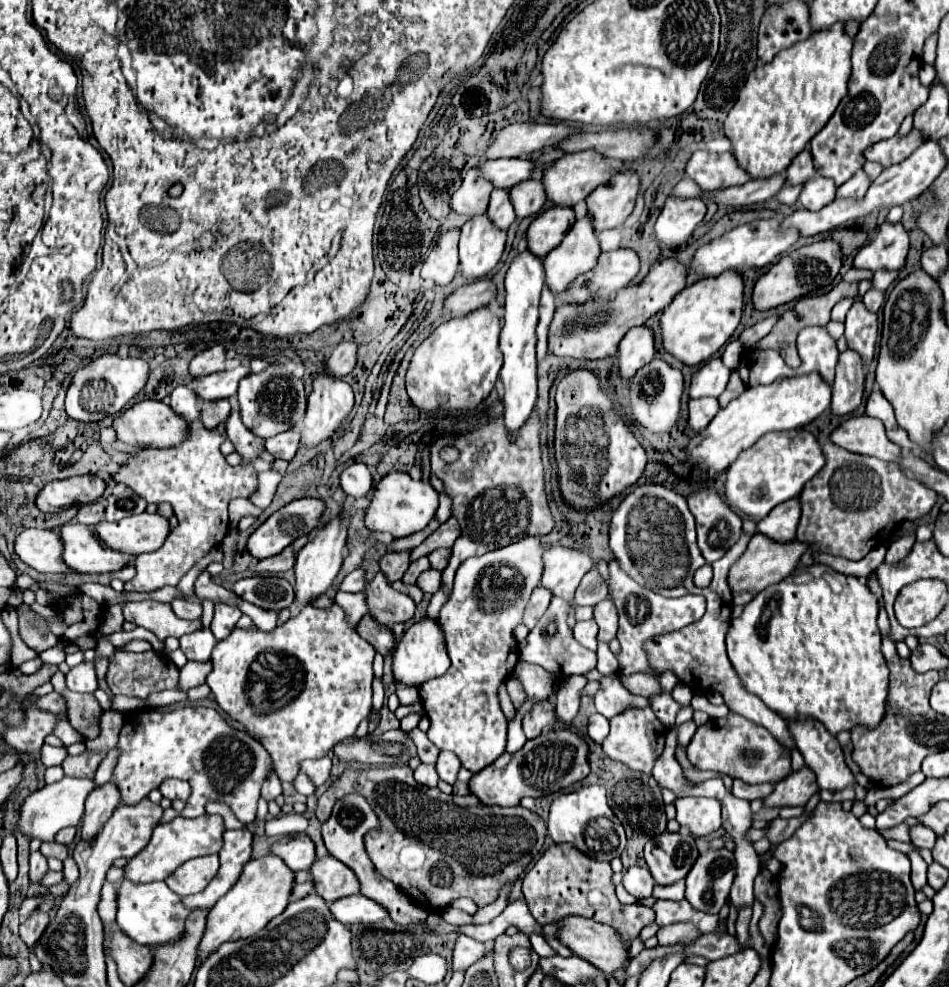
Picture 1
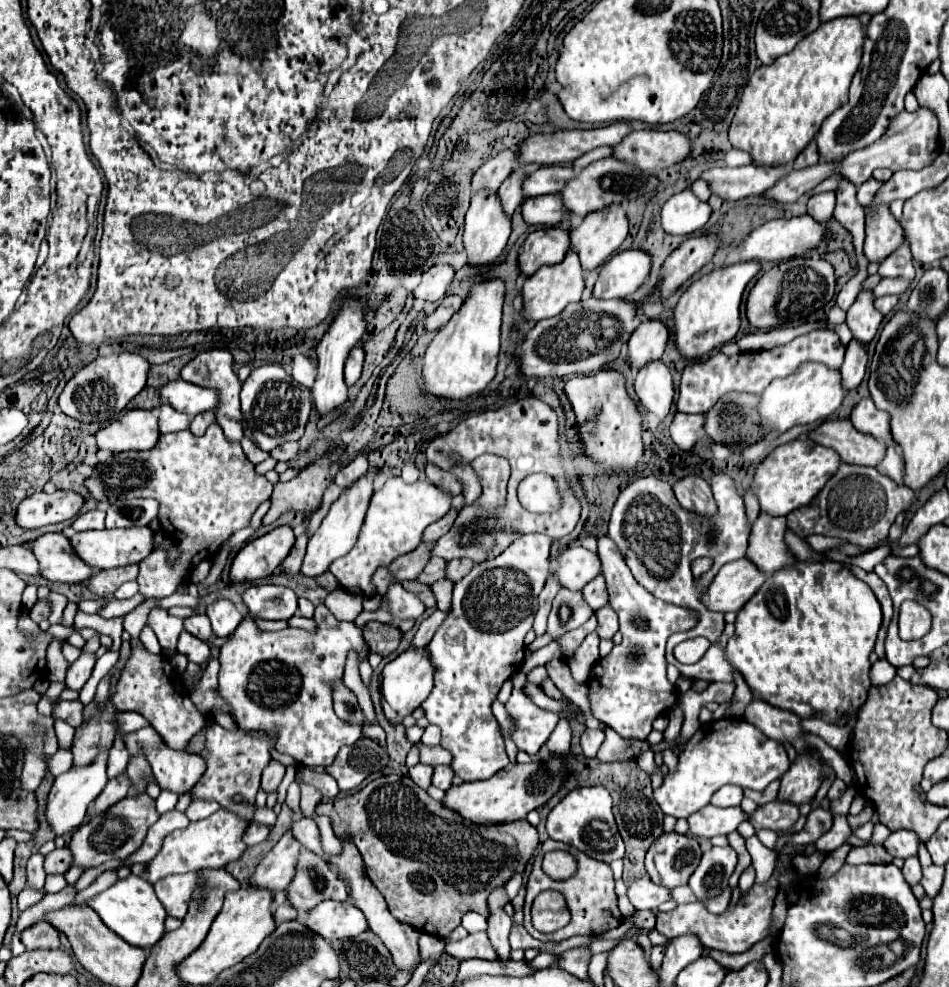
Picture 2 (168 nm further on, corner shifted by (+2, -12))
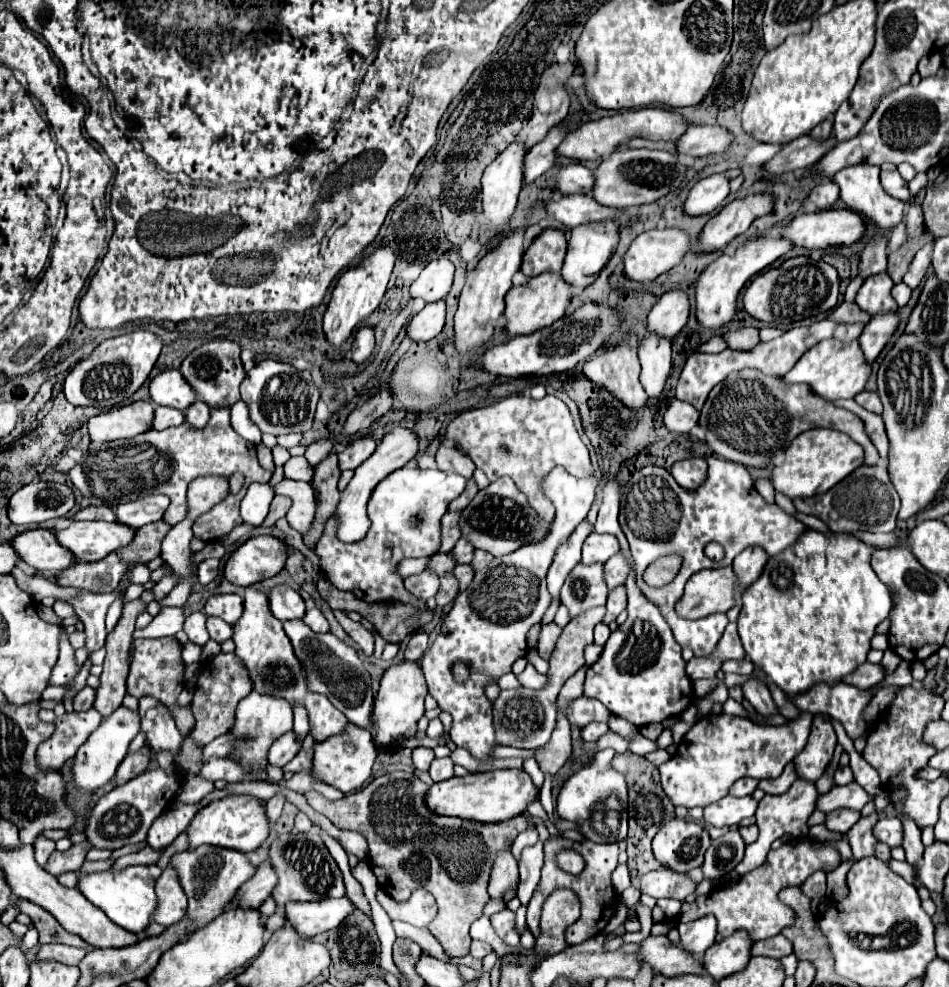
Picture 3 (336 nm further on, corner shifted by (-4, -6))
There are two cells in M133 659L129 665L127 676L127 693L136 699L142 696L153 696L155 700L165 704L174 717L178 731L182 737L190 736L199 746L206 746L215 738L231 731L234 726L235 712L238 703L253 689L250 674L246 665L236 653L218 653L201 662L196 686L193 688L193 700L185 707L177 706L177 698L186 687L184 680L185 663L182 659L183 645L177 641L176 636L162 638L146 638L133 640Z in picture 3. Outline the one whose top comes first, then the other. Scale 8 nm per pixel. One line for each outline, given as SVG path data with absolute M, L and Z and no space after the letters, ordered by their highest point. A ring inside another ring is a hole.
M165 636L162 638L146 638L133 640L133 659L129 665L127 676L127 693L135 696L136 699L142 696L153 696L155 700L165 704L174 717L178 731L182 737L192 733L195 720L190 706L178 707L177 698L186 687L184 680L185 663L182 659L183 645L177 641L176 636Z
M218 653L213 657L200 663L199 673L196 680L196 686L193 688L193 700L190 709L194 715L194 728L190 737L199 746L206 746L215 738L226 732L231 731L234 726L235 712L238 703L245 698L253 689L253 683L250 674L247 672L246 665L242 659L236 656L236 653Z

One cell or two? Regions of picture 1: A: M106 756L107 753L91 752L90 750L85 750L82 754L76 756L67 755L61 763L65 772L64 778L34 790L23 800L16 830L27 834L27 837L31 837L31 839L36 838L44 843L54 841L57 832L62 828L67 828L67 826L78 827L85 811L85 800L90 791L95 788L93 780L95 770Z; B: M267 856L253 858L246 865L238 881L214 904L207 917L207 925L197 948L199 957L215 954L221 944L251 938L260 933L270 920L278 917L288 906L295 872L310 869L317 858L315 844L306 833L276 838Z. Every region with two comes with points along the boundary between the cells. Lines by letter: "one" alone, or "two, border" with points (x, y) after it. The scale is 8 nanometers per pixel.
A: two, border (65, 775), (79, 777), (92, 778)
B: two, border (269, 854), (277, 855), (294, 872)

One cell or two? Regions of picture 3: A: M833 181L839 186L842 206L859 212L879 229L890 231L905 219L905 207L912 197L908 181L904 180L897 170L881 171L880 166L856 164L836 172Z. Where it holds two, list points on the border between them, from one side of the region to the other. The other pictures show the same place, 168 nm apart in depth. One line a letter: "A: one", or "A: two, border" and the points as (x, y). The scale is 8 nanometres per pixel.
A: two, border (881, 171), (879, 180), (883, 188), (893, 197), (906, 203)

